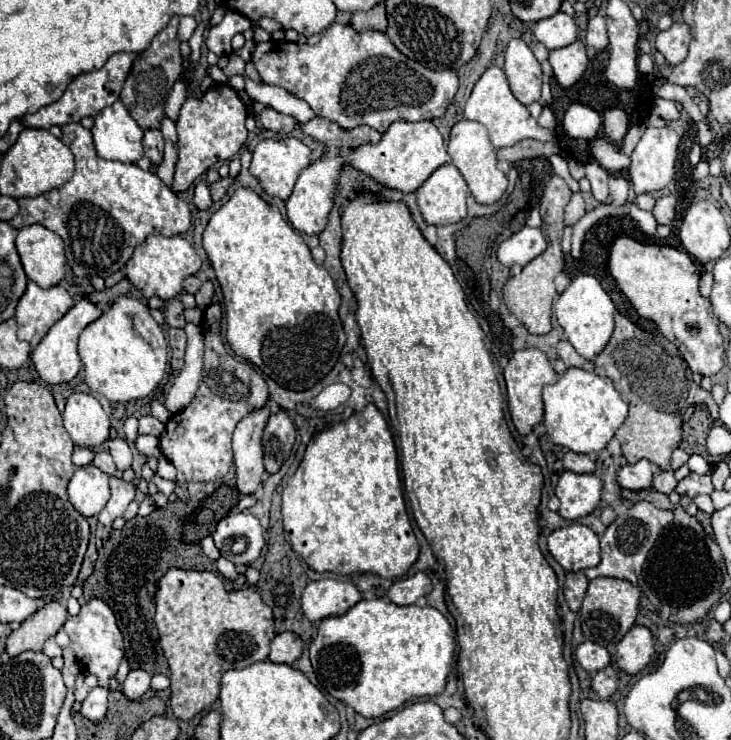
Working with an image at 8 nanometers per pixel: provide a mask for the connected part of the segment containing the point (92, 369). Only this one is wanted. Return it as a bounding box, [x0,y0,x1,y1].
[78,296,168,402]

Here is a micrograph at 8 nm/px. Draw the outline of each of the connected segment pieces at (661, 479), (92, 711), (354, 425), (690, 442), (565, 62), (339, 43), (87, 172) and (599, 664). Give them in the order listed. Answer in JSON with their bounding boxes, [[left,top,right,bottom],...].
[[652,470,678,494],[80,686,108,722],[282,404,418,578],[682,408,714,454],[548,40,588,88],[252,22,458,134],[8,124,192,278],[576,642,610,672]]

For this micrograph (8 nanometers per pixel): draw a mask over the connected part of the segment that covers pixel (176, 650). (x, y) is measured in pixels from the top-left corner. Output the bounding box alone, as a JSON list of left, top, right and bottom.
[154,570,274,720]

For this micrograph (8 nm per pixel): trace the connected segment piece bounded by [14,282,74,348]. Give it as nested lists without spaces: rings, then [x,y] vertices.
[[[28,282],[16,306],[18,338],[26,340],[32,348],[46,336],[46,332],[72,308],[74,300],[62,286],[52,286],[48,290]]]

